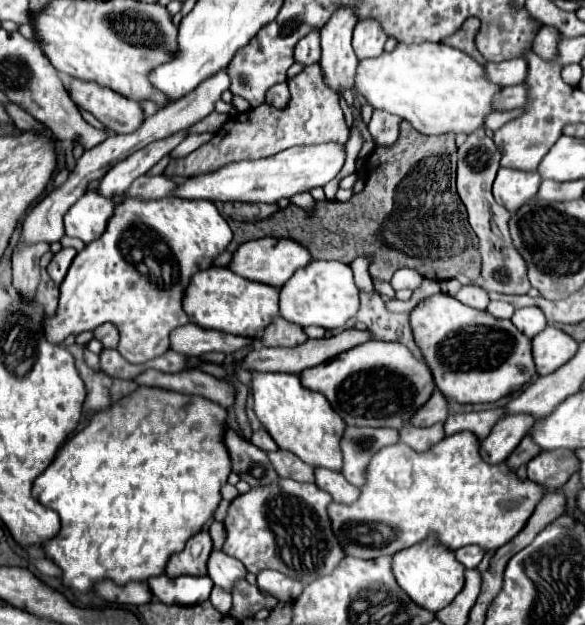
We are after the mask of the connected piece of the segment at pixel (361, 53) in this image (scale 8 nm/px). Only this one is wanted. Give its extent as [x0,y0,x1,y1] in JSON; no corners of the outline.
[353,19,387,61]

